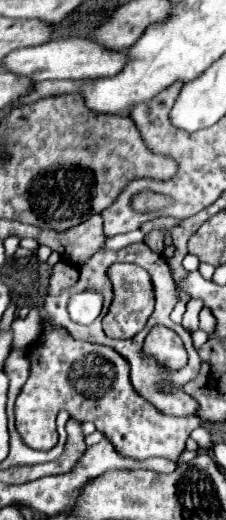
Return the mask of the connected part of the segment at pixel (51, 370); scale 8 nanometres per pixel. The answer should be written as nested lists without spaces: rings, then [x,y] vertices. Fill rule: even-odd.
[[[56,328],[28,352],[32,368],[16,400],[16,428],[24,442],[36,450],[52,450],[57,444],[56,414],[60,410],[68,410],[76,420],[94,422],[120,454],[140,460],[162,456],[178,462],[190,432],[200,426],[200,420],[194,416],[166,416],[152,408],[148,400],[136,396],[130,384],[128,362],[108,346],[72,340],[68,332]]]

